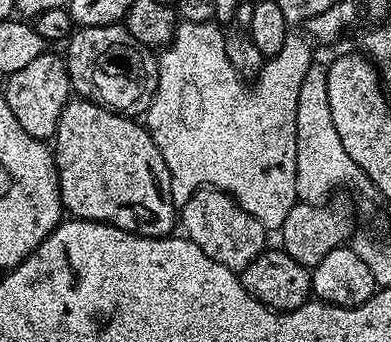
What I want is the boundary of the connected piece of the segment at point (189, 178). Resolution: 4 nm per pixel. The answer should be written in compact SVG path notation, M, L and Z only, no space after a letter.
M181 21L177 26L172 41L160 50L157 57L157 90L151 99L151 107L149 112L144 114L143 121L147 126L151 139L155 143L155 147L159 147L159 151L163 155L163 159L167 163L167 171L171 175L171 195L177 206L184 205L187 199L191 199L191 195L195 190L202 187L211 189L222 189L224 193L229 194L239 207L243 207L243 211L247 211L255 219L259 219L259 223L263 223L266 230L280 230L287 213L291 211L293 205L298 203L295 187L296 175L296 107L299 102L299 89L303 84L303 79L307 74L307 69L315 61L313 56L314 46L310 44L304 36L293 37L286 36L283 47L274 55L268 58L262 64L259 70L259 78L254 85L244 85L242 74L237 72L235 67L231 67L231 63L227 59L227 51L225 50L225 33L216 29L213 21L204 21L203 23L195 23L194 21Z

